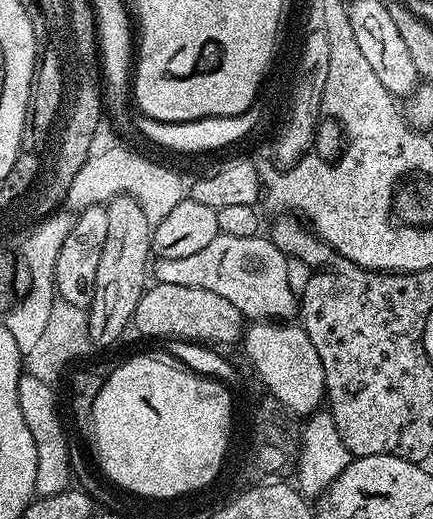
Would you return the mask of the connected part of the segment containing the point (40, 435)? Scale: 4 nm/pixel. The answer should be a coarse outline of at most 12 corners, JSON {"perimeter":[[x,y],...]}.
{"perimeter":[[27,374],[18,406],[38,454],[36,496],[73,483],[53,385]]}

